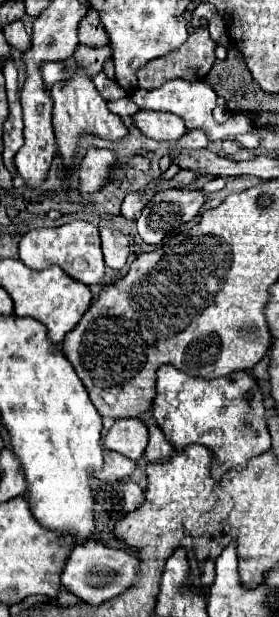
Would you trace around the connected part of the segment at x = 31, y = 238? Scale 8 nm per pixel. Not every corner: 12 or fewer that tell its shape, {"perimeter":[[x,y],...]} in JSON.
{"perimeter":[[72,220],[20,240],[20,260],[60,266],[98,286],[106,264],[98,228]]}

